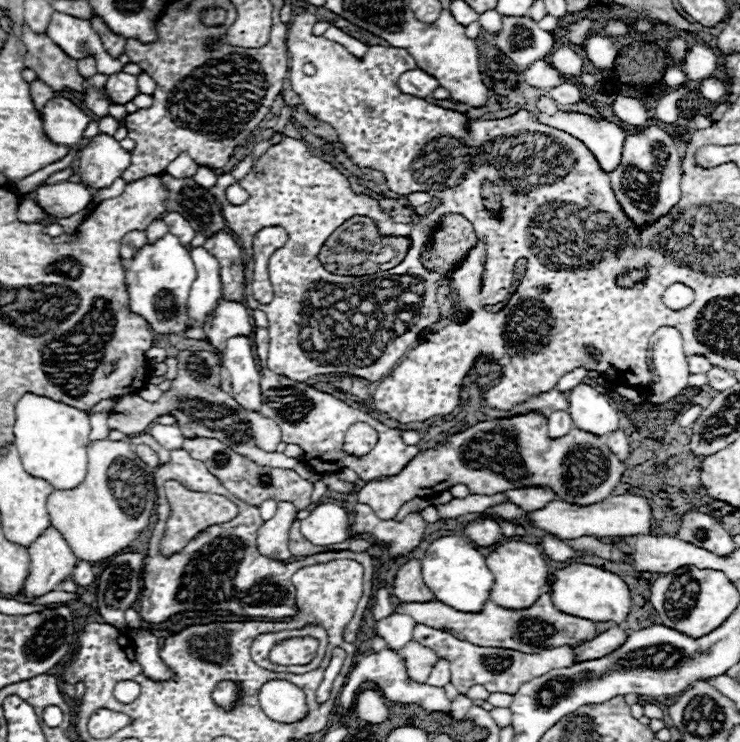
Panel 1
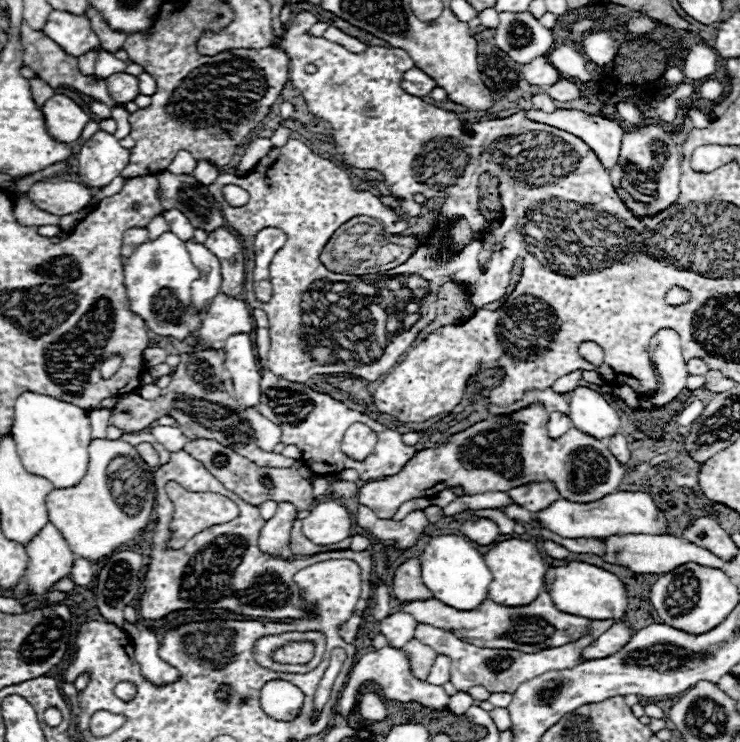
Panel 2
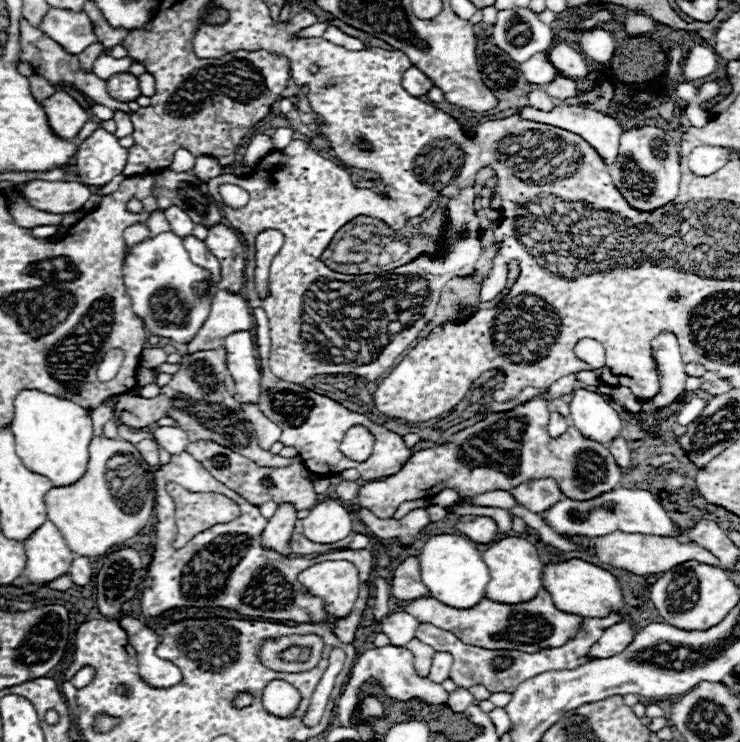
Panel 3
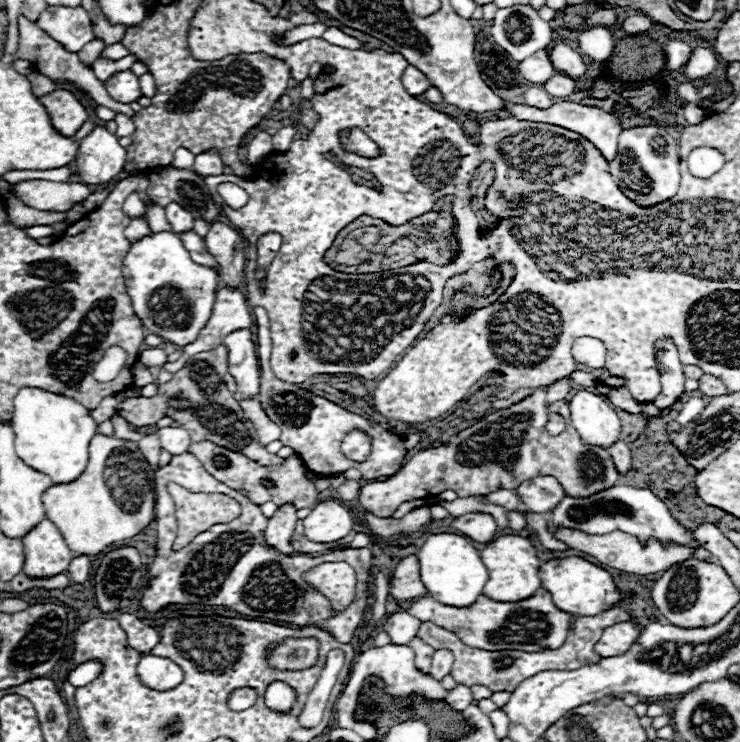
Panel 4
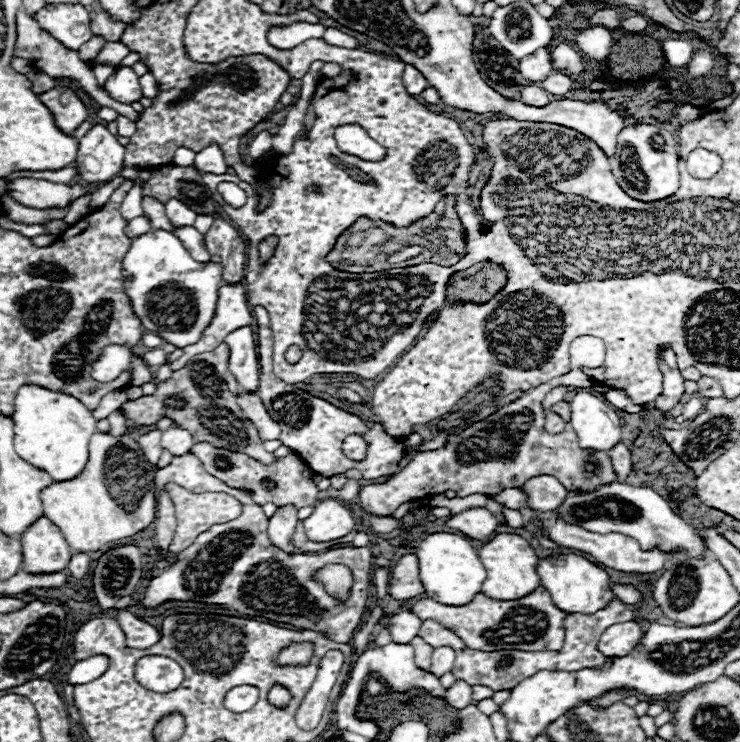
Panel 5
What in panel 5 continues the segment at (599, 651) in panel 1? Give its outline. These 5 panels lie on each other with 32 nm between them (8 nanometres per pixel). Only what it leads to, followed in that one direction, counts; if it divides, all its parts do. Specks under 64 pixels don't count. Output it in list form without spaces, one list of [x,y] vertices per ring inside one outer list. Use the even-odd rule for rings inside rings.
[[[620,622],[606,628],[598,642],[598,650],[604,656],[624,656],[632,652],[632,648],[640,642],[640,636],[642,628],[638,622]]]

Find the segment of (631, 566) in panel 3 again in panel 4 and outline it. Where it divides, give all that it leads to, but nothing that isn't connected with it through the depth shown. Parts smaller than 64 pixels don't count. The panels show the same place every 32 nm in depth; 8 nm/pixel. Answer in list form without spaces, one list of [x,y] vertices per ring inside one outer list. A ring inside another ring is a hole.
[[[556,530],[556,536],[560,540],[564,540],[566,544],[570,544],[576,550],[582,550],[586,554],[592,554],[594,558],[598,558],[602,564],[608,564],[612,568],[624,570],[624,572],[632,572],[632,574],[656,574],[656,572],[666,572],[672,564],[696,558],[696,560],[706,560],[706,562],[716,562],[716,558],[704,550],[704,548],[690,548],[690,546],[680,546],[670,542],[668,546],[662,546],[660,540],[650,538],[646,542],[646,546],[640,544],[640,540],[636,536],[624,534],[624,532],[612,532],[612,534],[602,534],[602,536],[592,536],[592,534],[584,534],[584,532],[576,532],[576,530]]]

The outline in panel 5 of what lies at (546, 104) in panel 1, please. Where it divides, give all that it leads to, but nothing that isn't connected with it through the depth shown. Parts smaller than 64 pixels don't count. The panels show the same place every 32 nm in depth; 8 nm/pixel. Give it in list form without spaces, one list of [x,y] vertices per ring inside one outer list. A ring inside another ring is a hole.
[[[526,86],[522,90],[522,102],[524,104],[530,104],[530,106],[546,106],[550,102],[548,98],[548,92],[544,88],[538,88],[538,86]]]

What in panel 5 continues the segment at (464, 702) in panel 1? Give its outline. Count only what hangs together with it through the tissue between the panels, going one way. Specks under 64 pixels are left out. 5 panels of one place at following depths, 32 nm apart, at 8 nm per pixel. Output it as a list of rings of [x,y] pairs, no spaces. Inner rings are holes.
[[[454,682],[454,686],[448,688],[446,692],[448,692],[448,696],[444,696],[446,702],[456,710],[472,704],[472,686],[468,686],[464,682]]]

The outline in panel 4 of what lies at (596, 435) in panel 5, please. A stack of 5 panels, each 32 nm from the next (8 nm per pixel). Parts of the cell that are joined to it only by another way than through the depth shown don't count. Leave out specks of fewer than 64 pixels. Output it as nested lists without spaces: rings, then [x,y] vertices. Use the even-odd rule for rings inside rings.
[[[578,390],[570,400],[570,420],[584,442],[608,448],[620,438],[620,418],[604,396]]]

